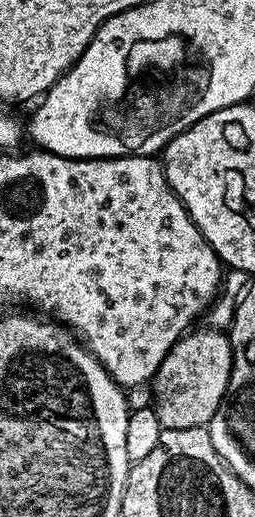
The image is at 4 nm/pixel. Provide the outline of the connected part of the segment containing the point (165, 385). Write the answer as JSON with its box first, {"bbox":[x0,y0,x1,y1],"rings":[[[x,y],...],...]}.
{"bbox":[151,326,233,430],"rings":[[[210,326],[203,328],[202,332],[186,331],[185,335],[174,344],[171,351],[163,358],[163,362],[157,367],[157,375],[151,381],[154,400],[152,403],[156,407],[157,417],[162,428],[170,428],[171,430],[204,428],[223,402],[233,369],[231,342],[224,331]]]}

